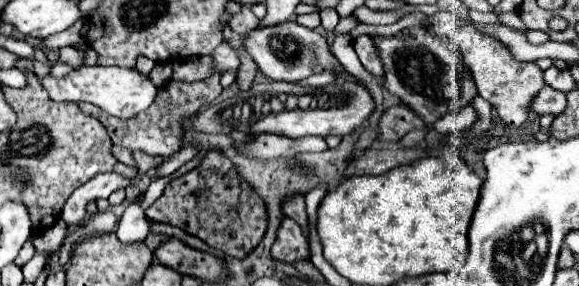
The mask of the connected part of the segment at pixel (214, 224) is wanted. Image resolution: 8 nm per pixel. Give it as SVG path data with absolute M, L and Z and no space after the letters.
M209 151L201 159L199 167L173 179L165 187L163 195L145 211L145 215L149 221L165 221L177 225L187 233L203 239L207 245L221 249L223 253L237 259L249 255L259 245L267 229L267 213L263 201L245 181L241 181L241 177L233 171L233 163L219 151Z

